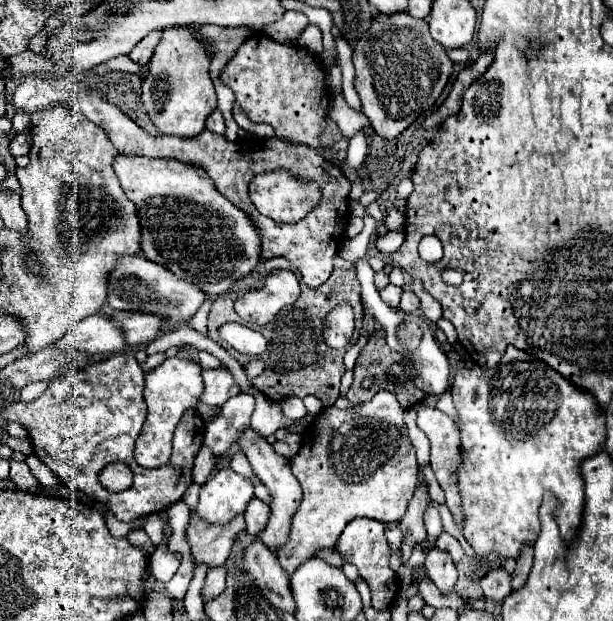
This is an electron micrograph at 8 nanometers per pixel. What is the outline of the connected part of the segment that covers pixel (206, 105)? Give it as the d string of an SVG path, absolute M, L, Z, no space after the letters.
M167 28L163 30L163 38L157 44L153 58L149 62L149 74L143 80L143 106L151 118L151 122L157 126L161 134L167 136L179 136L179 138L193 138L205 130L207 118L217 108L215 88L209 78L209 54L201 50L201 44L195 40L197 28Z

